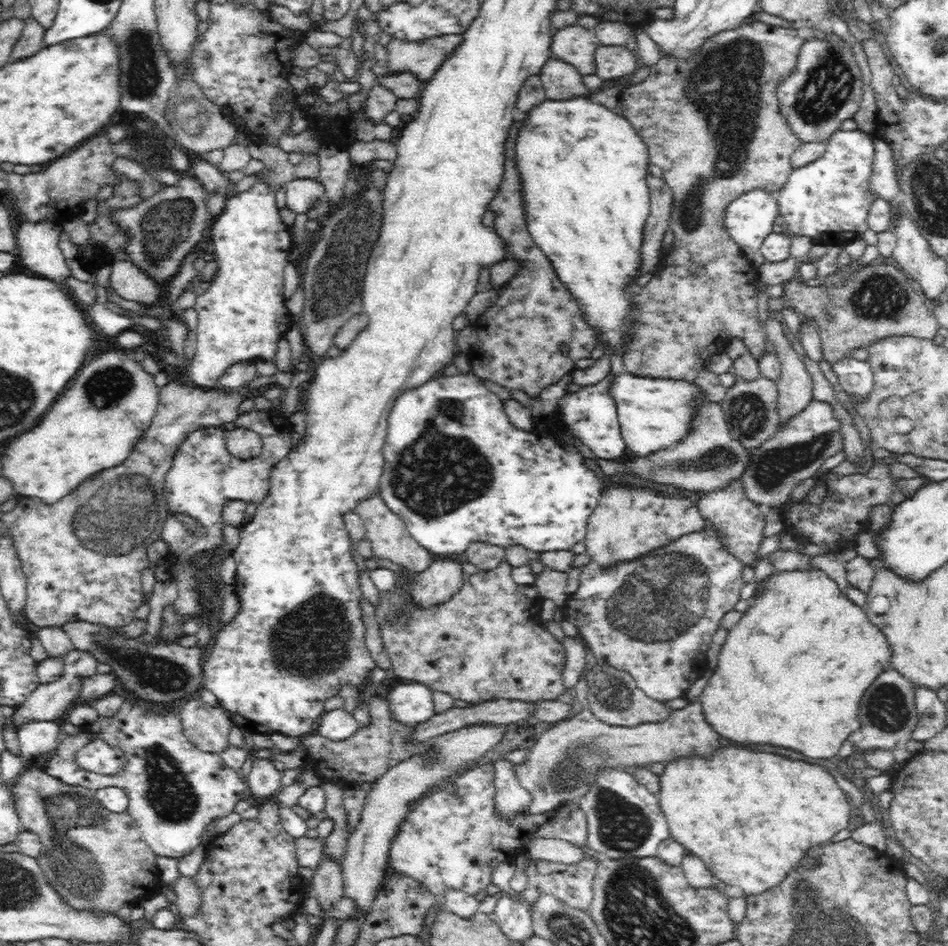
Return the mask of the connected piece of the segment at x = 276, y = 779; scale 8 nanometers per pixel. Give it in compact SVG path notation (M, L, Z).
M253 758L252 770L245 779L249 785L253 800L271 799L276 791L283 786L282 767L272 760Z

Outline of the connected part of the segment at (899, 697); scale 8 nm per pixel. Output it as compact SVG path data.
M890 668L876 678L876 682L871 684L860 702L861 726L849 737L849 742L856 751L888 750L898 758L898 764L904 765L912 757L906 744L911 740L912 732L919 723L912 681L896 669Z

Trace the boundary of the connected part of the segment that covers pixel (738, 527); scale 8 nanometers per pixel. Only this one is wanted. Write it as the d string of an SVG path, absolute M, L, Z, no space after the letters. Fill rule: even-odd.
M736 477L729 480L728 484L719 489L700 491L695 495L695 501L701 516L706 519L709 528L715 532L716 538L725 549L740 559L744 565L754 567L756 552L765 538L763 534L765 510L748 500L741 479Z

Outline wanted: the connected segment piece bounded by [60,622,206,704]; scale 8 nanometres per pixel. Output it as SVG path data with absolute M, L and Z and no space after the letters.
M72 622L60 626L72 639L74 648L88 651L98 662L109 664L111 672L118 677L122 688L134 698L149 703L167 704L200 691L203 687L202 662L206 652L199 646L183 647L178 643L144 643L137 638L108 638L106 628L92 626L88 622Z

